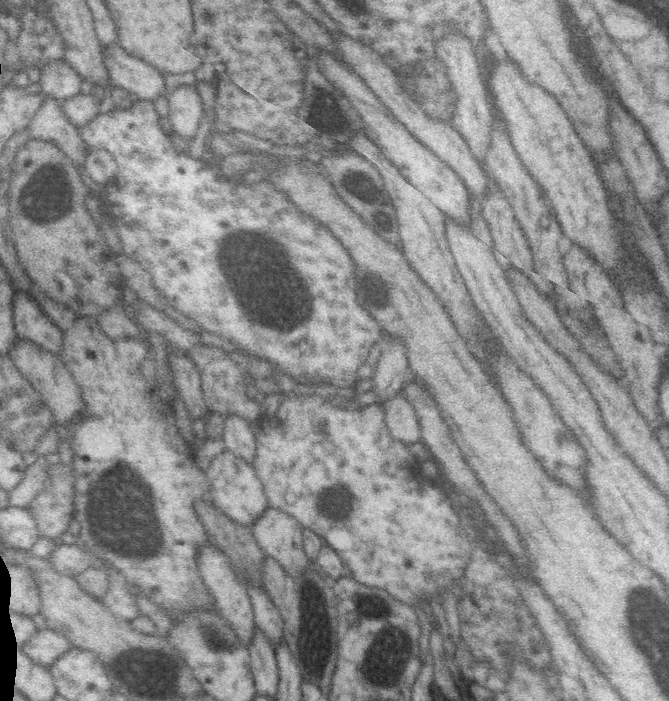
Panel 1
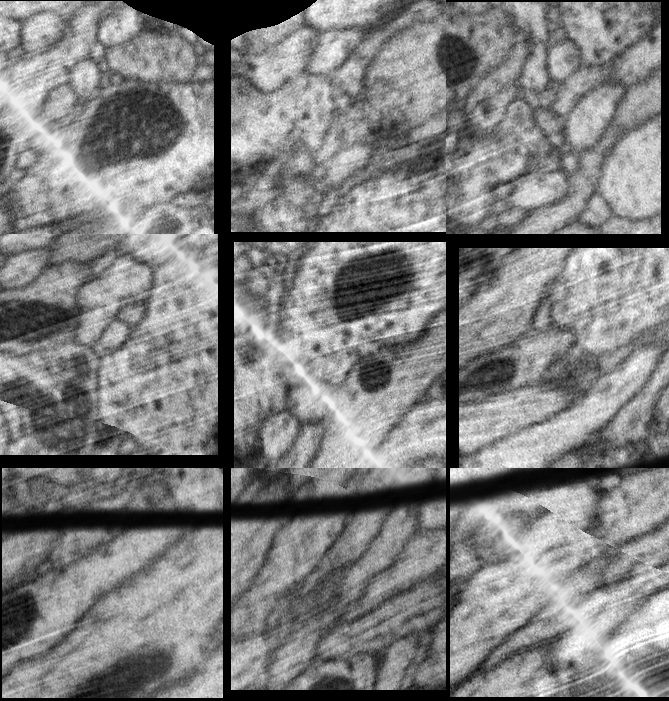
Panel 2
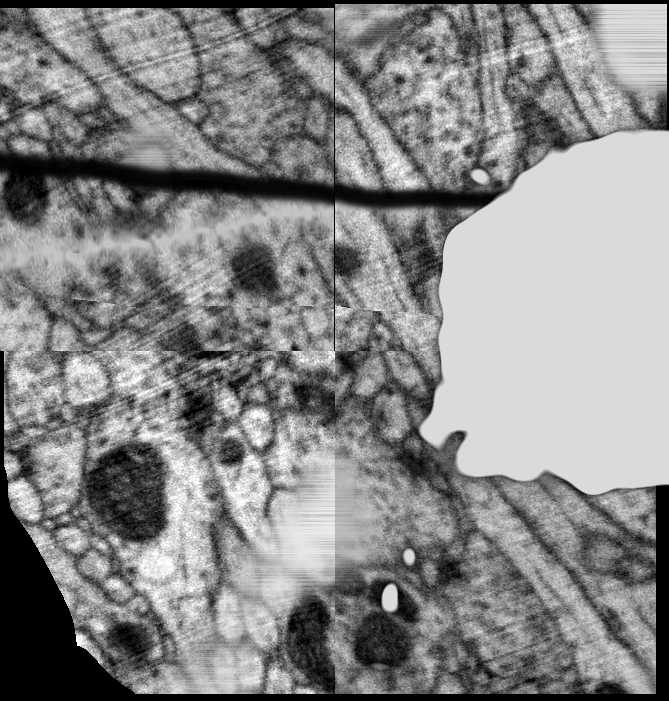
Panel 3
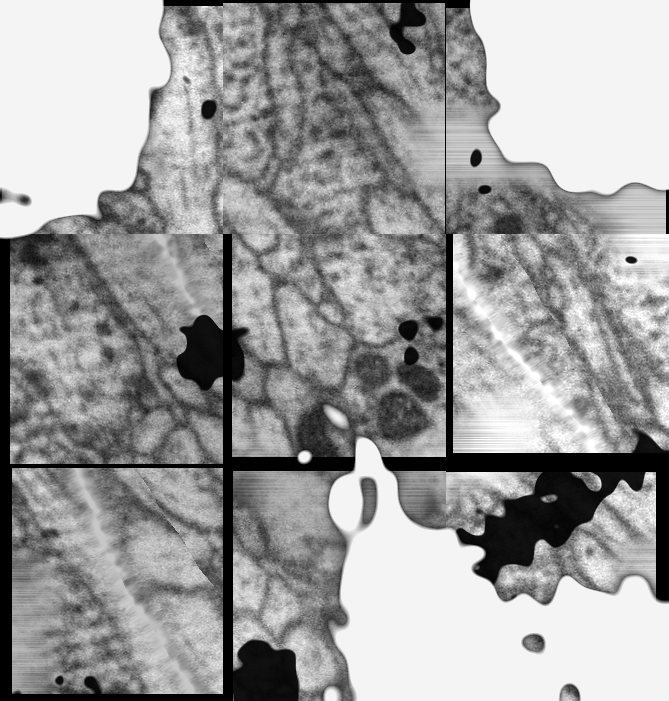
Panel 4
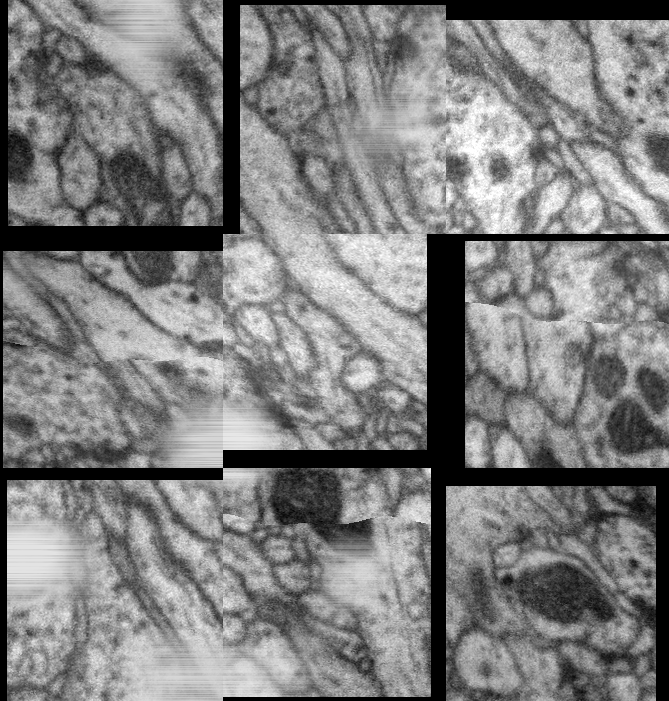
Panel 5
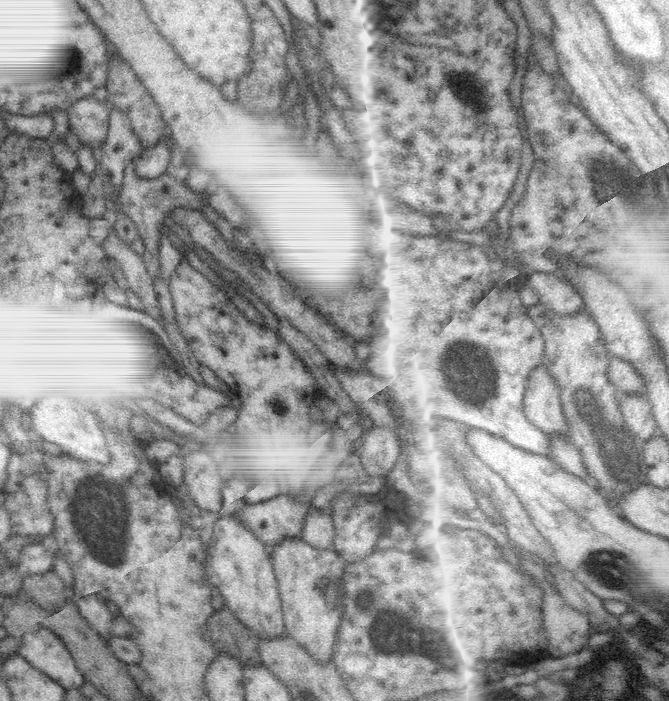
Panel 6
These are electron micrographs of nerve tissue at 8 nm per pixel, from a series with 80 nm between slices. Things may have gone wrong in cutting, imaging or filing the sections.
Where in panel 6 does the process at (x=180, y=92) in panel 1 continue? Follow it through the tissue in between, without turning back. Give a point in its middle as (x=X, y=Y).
(x=156, y=162)

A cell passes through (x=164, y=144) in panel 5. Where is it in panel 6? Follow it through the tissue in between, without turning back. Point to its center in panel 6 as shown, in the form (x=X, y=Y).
(x=635, y=409)

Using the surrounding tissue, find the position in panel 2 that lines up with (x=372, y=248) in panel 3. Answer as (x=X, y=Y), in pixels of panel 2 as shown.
(x=391, y=400)

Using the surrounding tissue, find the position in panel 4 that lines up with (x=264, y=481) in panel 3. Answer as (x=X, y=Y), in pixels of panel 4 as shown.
(x=262, y=275)

